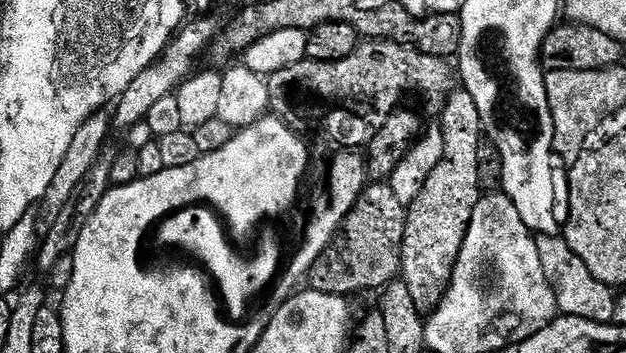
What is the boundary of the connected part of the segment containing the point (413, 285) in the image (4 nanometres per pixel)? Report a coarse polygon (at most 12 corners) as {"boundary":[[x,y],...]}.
{"boundary":[[469,91],[442,109],[444,156],[409,203],[400,278],[423,316],[448,292],[480,197]]}

